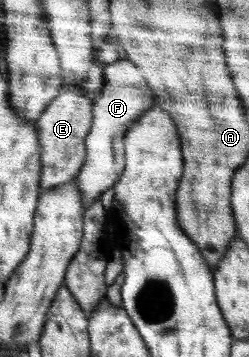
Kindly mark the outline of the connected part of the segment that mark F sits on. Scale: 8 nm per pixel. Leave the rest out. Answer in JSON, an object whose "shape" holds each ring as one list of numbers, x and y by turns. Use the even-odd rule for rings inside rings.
{"shape":[[116,61,106,65,104,84,99,95,93,101,94,125,85,139,88,153,85,155,85,165,73,180,78,184,84,195,85,208,101,199,102,193,116,185,124,171,124,133,138,121,138,117,148,111,150,107,158,107,158,97,150,89,149,81,142,75,142,69,132,65,130,61],[136,85,136,87,134,87]]}

